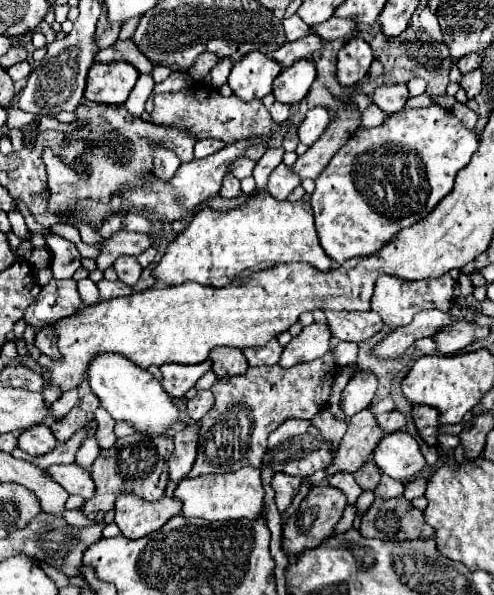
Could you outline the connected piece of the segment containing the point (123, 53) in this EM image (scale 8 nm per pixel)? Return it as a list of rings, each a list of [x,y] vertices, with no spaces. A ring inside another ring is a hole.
[[[132,38],[128,40],[118,40],[114,46],[108,46],[106,50],[100,50],[96,56],[96,62],[114,62],[114,60],[124,60],[130,62],[132,66],[136,66],[138,72],[152,72],[152,62],[148,62],[148,58],[144,58],[144,54],[140,54],[140,50],[136,50]]]

